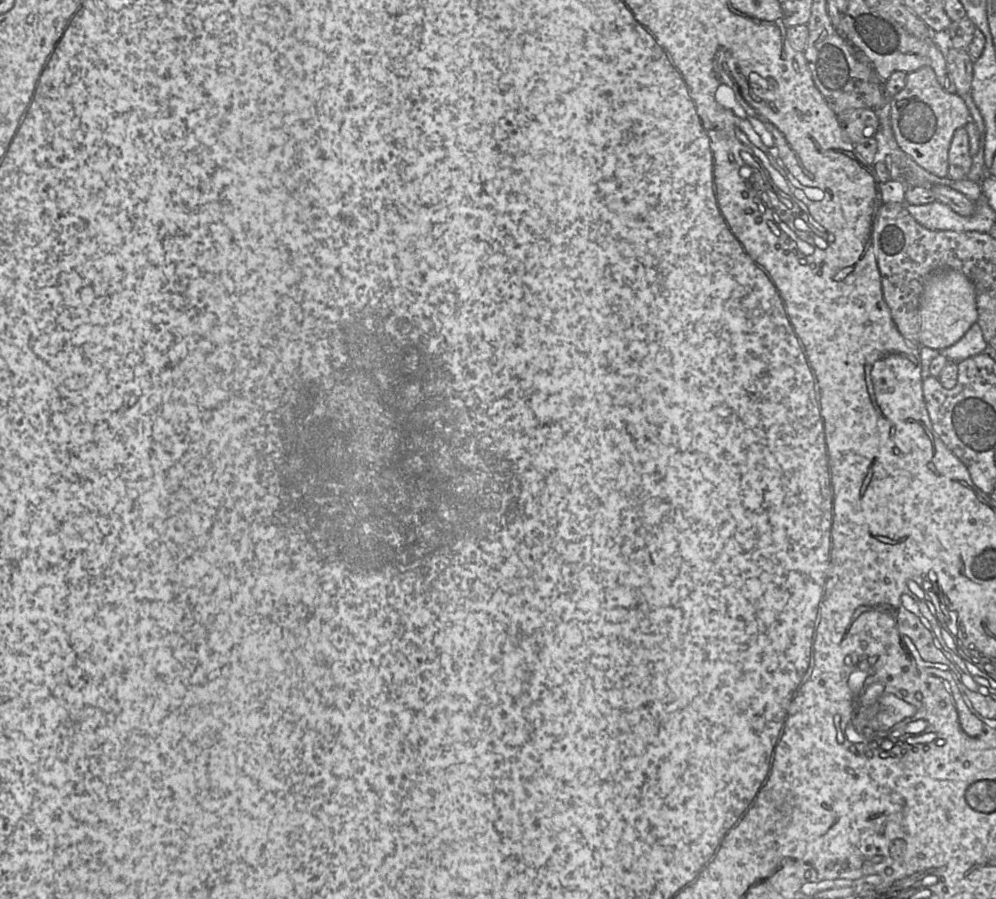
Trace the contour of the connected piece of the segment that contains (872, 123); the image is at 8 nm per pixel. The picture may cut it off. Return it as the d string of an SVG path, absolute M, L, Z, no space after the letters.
M851 108L837 116L844 134L855 145L879 130L879 119L872 108Z

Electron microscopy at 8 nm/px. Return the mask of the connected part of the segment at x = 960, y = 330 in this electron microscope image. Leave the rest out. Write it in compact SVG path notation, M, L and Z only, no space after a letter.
M943 269L929 274L919 300L919 346L941 351L959 341L977 322L978 310L973 283L963 273Z

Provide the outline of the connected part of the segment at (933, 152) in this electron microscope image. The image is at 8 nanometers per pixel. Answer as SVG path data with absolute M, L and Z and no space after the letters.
M923 66L907 73L905 87L890 99L890 121L895 140L900 149L926 171L944 178L948 176L948 152L955 132L965 128L971 120L971 113L963 97L951 94L939 84L934 70Z

